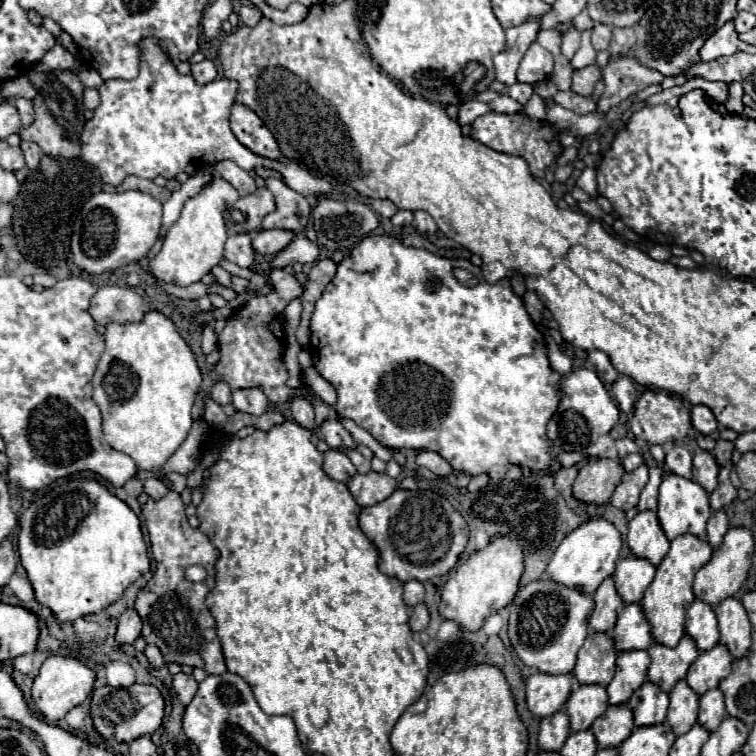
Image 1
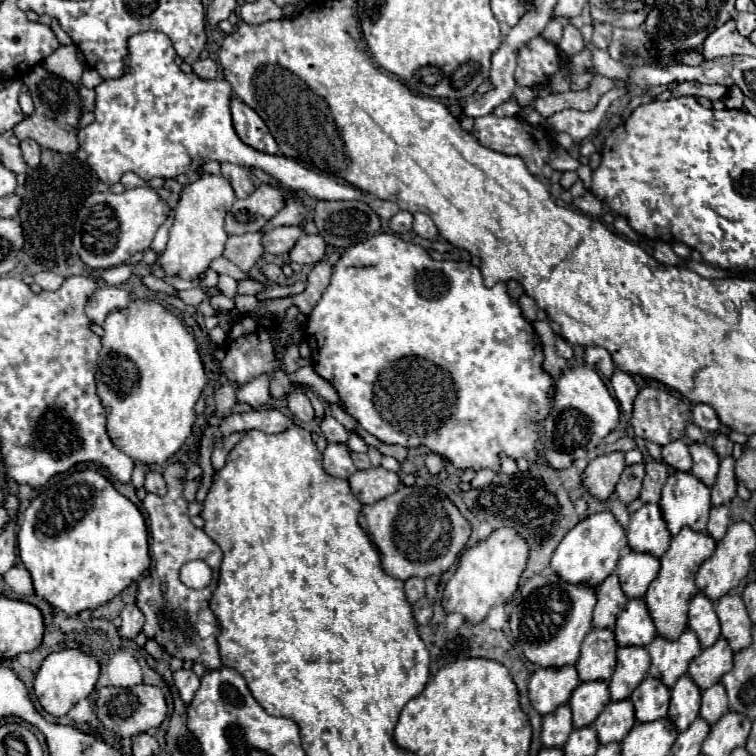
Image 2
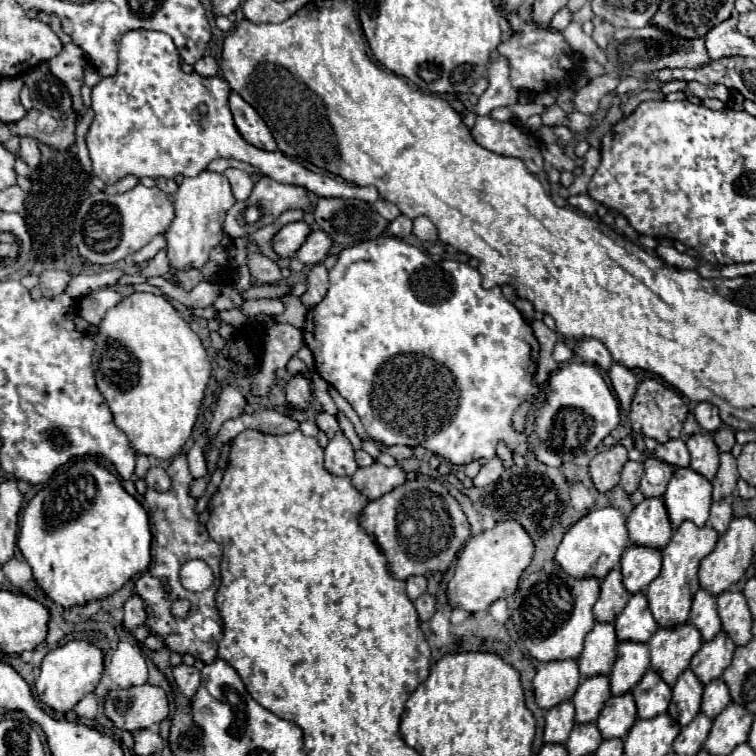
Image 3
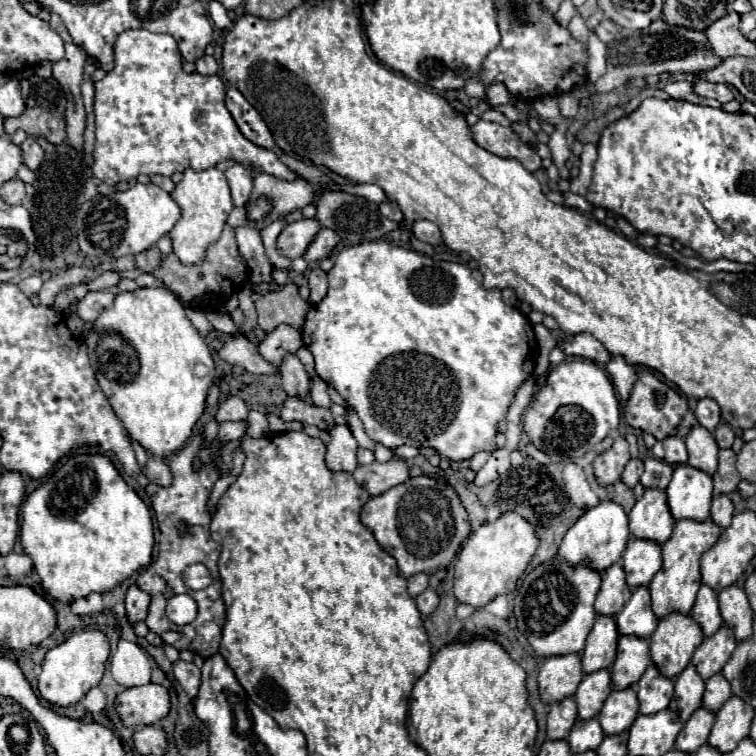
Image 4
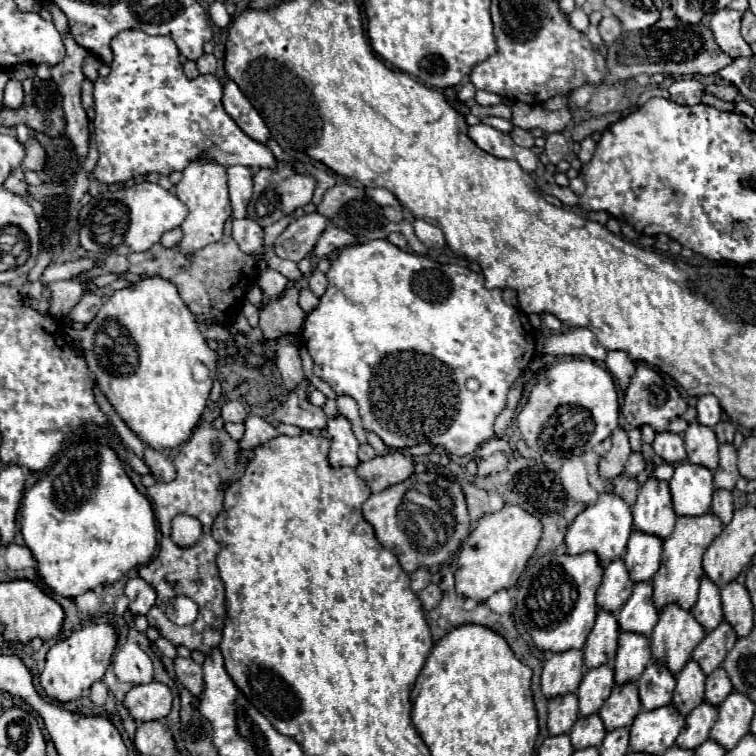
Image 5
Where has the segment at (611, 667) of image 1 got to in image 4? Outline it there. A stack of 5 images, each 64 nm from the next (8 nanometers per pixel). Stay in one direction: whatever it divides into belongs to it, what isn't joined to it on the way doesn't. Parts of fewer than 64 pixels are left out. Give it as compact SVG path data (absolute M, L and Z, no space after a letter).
M598 616L594 628L586 638L586 648L582 652L582 670L586 674L596 672L600 668L610 668L616 658L618 630L616 622L610 616Z

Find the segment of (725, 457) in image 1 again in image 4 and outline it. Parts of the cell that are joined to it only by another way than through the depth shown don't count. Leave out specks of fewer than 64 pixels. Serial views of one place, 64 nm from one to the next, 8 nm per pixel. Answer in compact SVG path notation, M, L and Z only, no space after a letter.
M720 424L720 426L714 430L714 438L716 438L716 442L718 442L720 448L732 448L734 430L732 430L728 424Z

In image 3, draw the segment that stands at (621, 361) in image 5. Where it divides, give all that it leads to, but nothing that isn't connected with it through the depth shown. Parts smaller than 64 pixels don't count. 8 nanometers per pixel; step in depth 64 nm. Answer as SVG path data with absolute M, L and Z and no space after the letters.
M612 364L610 372L608 372L610 380L612 380L612 386L614 386L614 392L620 400L620 406L622 410L628 414L630 412L630 404L632 404L632 398L634 398L634 392L638 388L638 380L636 376L632 374L632 370L628 370L626 366L622 364Z

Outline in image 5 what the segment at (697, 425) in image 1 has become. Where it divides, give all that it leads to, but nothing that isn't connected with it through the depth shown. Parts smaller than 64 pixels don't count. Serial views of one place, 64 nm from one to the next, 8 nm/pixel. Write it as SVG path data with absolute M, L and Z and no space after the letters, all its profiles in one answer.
M710 394L698 398L696 410L698 410L698 422L708 428L714 428L722 420L722 408L720 408L718 400Z

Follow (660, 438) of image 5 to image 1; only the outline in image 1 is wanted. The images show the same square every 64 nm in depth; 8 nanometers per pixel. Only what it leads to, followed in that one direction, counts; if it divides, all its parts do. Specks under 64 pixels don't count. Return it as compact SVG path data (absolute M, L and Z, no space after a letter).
M682 444L668 446L666 466L682 478L692 478L692 452Z

